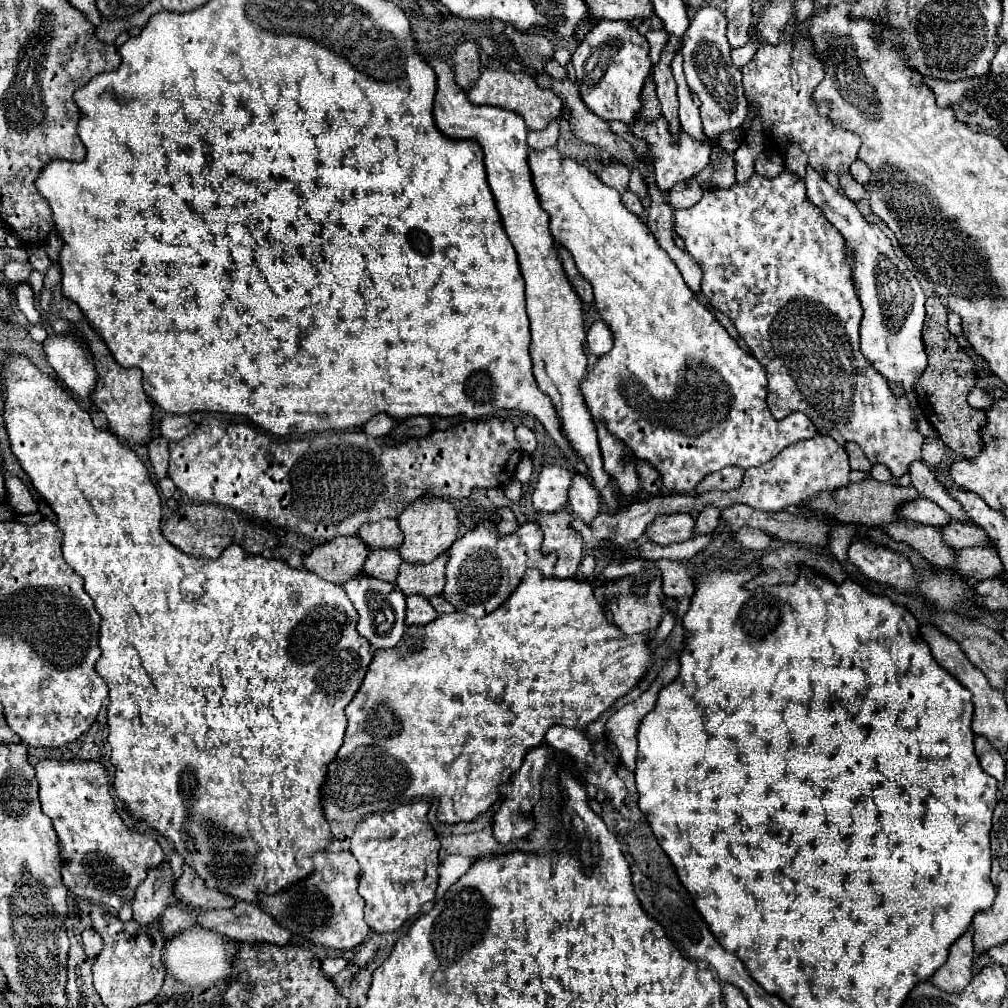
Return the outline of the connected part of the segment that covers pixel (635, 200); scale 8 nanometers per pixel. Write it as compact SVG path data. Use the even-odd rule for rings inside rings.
M627 190L627 192L621 196L621 200L623 200L623 206L625 206L629 212L633 212L633 214L643 214L641 200L639 200L639 196L635 196L631 190Z

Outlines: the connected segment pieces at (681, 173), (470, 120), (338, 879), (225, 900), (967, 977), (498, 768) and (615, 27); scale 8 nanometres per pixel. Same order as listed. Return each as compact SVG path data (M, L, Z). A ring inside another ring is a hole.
M659 118L657 122L653 124L635 124L633 126L633 132L647 140L651 150L649 150L649 158L653 160L653 166L655 166L655 174L657 174L657 186L661 190L671 190L677 182L685 182L687 178L693 178L697 172L701 172L707 164L709 164L709 148L711 144L699 144L699 142L693 142L691 138L687 138L683 132L681 132L681 142L679 146L673 144L671 140L671 134L669 134L669 126L665 122L665 118Z
M437 58L427 60L437 74L437 96L435 96L435 124L449 138L469 138L477 140L485 154L487 182L495 196L497 210L503 220L503 228L517 252L521 274L525 278L525 298L527 314L531 322L531 362L533 376L543 394L549 396L555 412L559 412L561 430L577 454L587 466L587 472L571 470L571 486L567 492L567 502L573 514L591 524L601 510L603 498L601 490L611 484L611 476L603 470L601 450L597 440L597 426L587 408L587 402L581 392L581 384L587 376L587 356L583 352L585 342L585 310L583 302L577 296L575 288L567 280L567 274L561 266L555 238L549 230L549 214L545 214L533 186L531 168L527 162L527 126L525 120L509 110L495 106L473 106L465 92L453 80L453 68Z
M317 852L313 854L315 870L301 882L287 886L277 894L257 894L259 908L273 916L273 920L315 946L351 950L367 940L369 926L363 920L363 898L357 894L359 864L351 852Z
M183 864L183 874L181 878L175 882L175 888L173 888L173 894L175 898L183 900L185 904L191 904L191 906L199 906L199 908L233 908L235 906L235 900L231 896L227 896L225 892L217 890L217 888L209 888L203 878L199 878L199 874Z
M967 930L951 946L949 960L945 962L945 966L941 966L929 980L939 990L957 994L971 982L971 968L973 968L973 938Z
M529 570L521 584L515 588L515 592L507 598L503 606L487 614L485 618L477 620L473 616L467 616L467 612L457 610L451 614L439 614L433 622L425 626L409 626L405 630L403 640L399 646L389 650L377 650L373 654L373 660L369 664L369 670L363 678L363 684L359 686L355 698L345 708L345 714L349 716L345 742L337 752L337 758L327 766L327 776L321 786L321 802L323 812L329 822L351 822L351 820L363 820L367 814L375 812L391 812L401 804L413 802L413 800L435 800L437 802L437 820L443 824L457 824L457 822L471 822L479 814L483 814L491 804L501 800L499 784L509 780L509 776L519 770L523 756L529 748L539 746L543 742L545 732L555 726L569 726L569 728L585 728L589 722L593 722L599 714L603 714L619 696L627 694L647 672L651 666L651 652L647 650L647 638L643 634L639 636L625 636L619 634L619 628L613 626L603 606L593 596L593 590L589 584L579 582L575 578L545 578L539 570Z
M599 20L587 38L577 46L571 62L577 72L579 94L589 110L607 122L635 122L635 116L641 108L641 86L651 72L649 44L645 36L639 36L637 30L629 26L629 22Z

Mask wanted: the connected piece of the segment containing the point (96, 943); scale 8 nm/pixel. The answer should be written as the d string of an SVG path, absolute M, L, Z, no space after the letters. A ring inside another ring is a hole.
M87 928L87 930L83 930L83 934L81 934L81 944L83 944L83 948L85 948L85 954L89 956L89 958L95 958L97 954L99 954L99 950L101 950L101 946L103 946L103 942L101 942L101 936L93 930L93 928Z

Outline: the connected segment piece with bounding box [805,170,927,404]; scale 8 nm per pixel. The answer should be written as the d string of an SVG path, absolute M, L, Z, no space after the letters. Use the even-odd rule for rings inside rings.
M807 170L805 176L807 198L825 214L825 218L841 232L847 246L855 256L853 280L857 284L857 296L863 306L861 320L861 352L871 362L871 366L883 374L889 382L899 382L907 394L911 394L911 404L915 404L915 378L925 370L927 356L921 340L923 318L925 318L925 294L919 280L907 268L907 264L895 254L889 238L871 224L857 210L855 202L831 188L823 176L815 170Z

